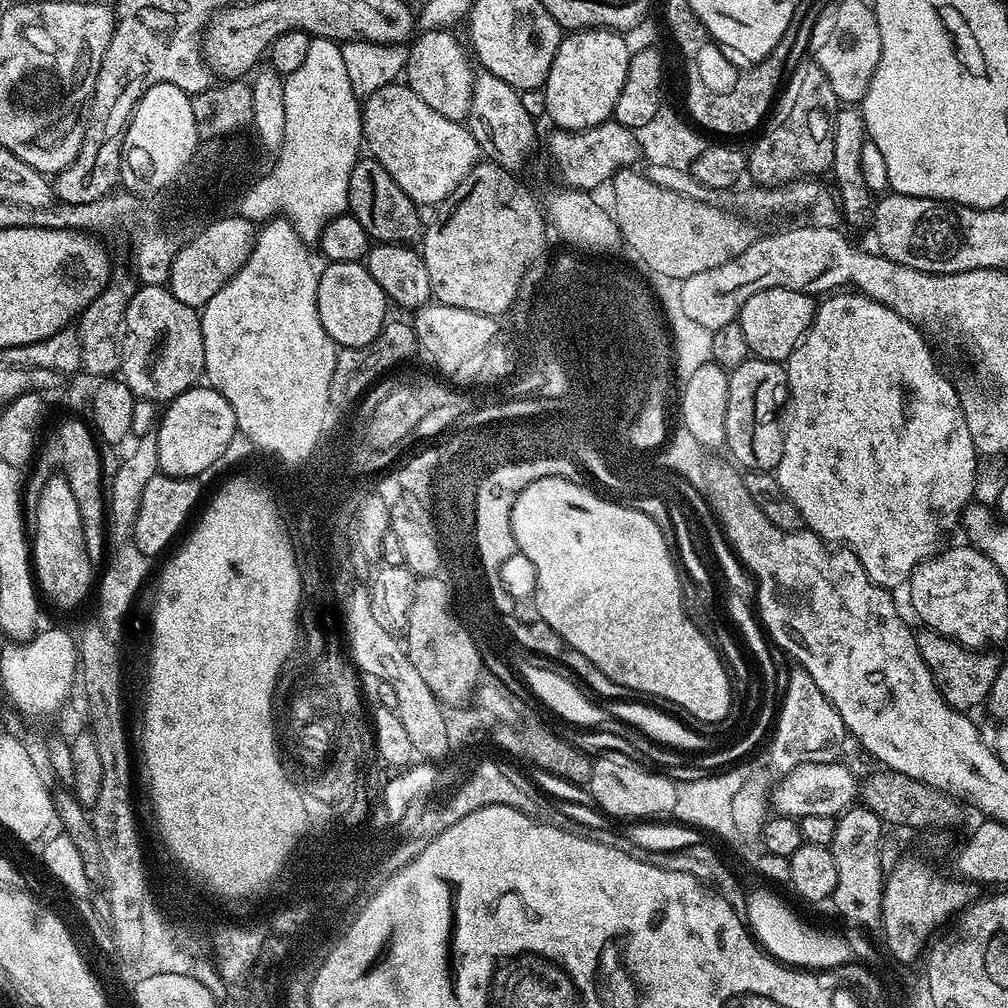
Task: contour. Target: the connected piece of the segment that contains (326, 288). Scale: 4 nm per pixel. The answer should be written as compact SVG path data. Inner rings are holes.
M350 262L329 263L328 269L319 273L317 282L318 318L330 334L330 338L340 348L357 348L366 346L382 330L389 315L390 301L387 294L374 282L363 263Z

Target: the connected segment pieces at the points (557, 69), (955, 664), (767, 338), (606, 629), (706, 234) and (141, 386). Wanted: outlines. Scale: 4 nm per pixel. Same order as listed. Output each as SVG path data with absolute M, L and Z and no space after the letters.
M582 28L572 30L561 39L558 54L550 66L550 74L543 86L545 113L553 120L557 129L565 132L585 132L587 128L597 128L615 113L618 94L626 82L632 52L619 31L610 28Z
M921 627L916 632L916 645L942 698L951 708L967 713L972 710L968 708L976 708L979 704L981 707L987 701L994 678L1000 673L1001 657L992 656L996 654L989 654L984 650L964 648L958 642L939 636L933 628Z
M789 288L762 290L758 294L754 294L754 298L746 298L738 322L742 326L742 334L746 334L746 346L749 353L757 360L787 361L789 354L800 344L800 339L807 334L808 327L811 326L812 320L816 317L817 307L817 301L807 292L799 292Z
M543 476L527 484L516 495L516 501L512 503L512 537L516 540L519 555L521 557L524 555L532 563L533 570L536 571L536 608L540 611L537 612L539 619L554 626L554 630L564 639L564 643L568 647L578 650L578 654L586 654L586 658L590 658L590 662L594 662L594 666L598 666L598 670L602 670L602 674L606 674L606 678L618 682L623 688L632 689L636 694L644 692L645 697L666 698L669 705L694 714L694 718L713 726L719 725L719 720L726 719L728 711L732 708L734 684L732 680L728 681L729 669L726 667L721 653L720 656L716 653L714 646L716 644L700 632L698 626L689 618L687 610L684 609L683 594L680 590L682 576L678 571L678 564L674 559L669 537L664 537L663 530L651 520L653 517L648 512L639 513L638 510L630 509L612 498L603 500L602 497L595 496L590 489L583 488L583 486L583 483L567 480L561 476Z
M622 168L610 181L612 188L611 211L614 213L616 225L620 228L623 243L636 251L636 256L643 267L652 274L665 275L674 279L690 278L690 274L702 274L702 270L710 270L714 266L722 266L722 262L730 262L742 250L746 250L758 239L758 231L751 219L745 218L739 211L727 212L719 208L719 203L707 200L686 198L682 194L674 194L674 190L666 190L666 186L658 186L650 182L643 172L632 168Z
M143 285L137 287L136 293L130 298L130 302L126 306L126 314L124 315L124 327L122 329L122 343L120 346L120 370L119 375L122 377L124 385L142 400L155 400L157 405L167 405L169 400L178 398L178 394L182 394L186 390L197 387L201 383L204 376L204 363L206 362L206 350L202 342L202 326L200 325L200 312L197 309L186 306L186 302L178 302L178 298L174 298L174 294L165 285Z

